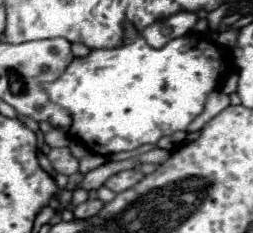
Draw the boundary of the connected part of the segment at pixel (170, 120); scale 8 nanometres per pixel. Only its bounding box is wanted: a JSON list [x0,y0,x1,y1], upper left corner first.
[46,24,234,156]

